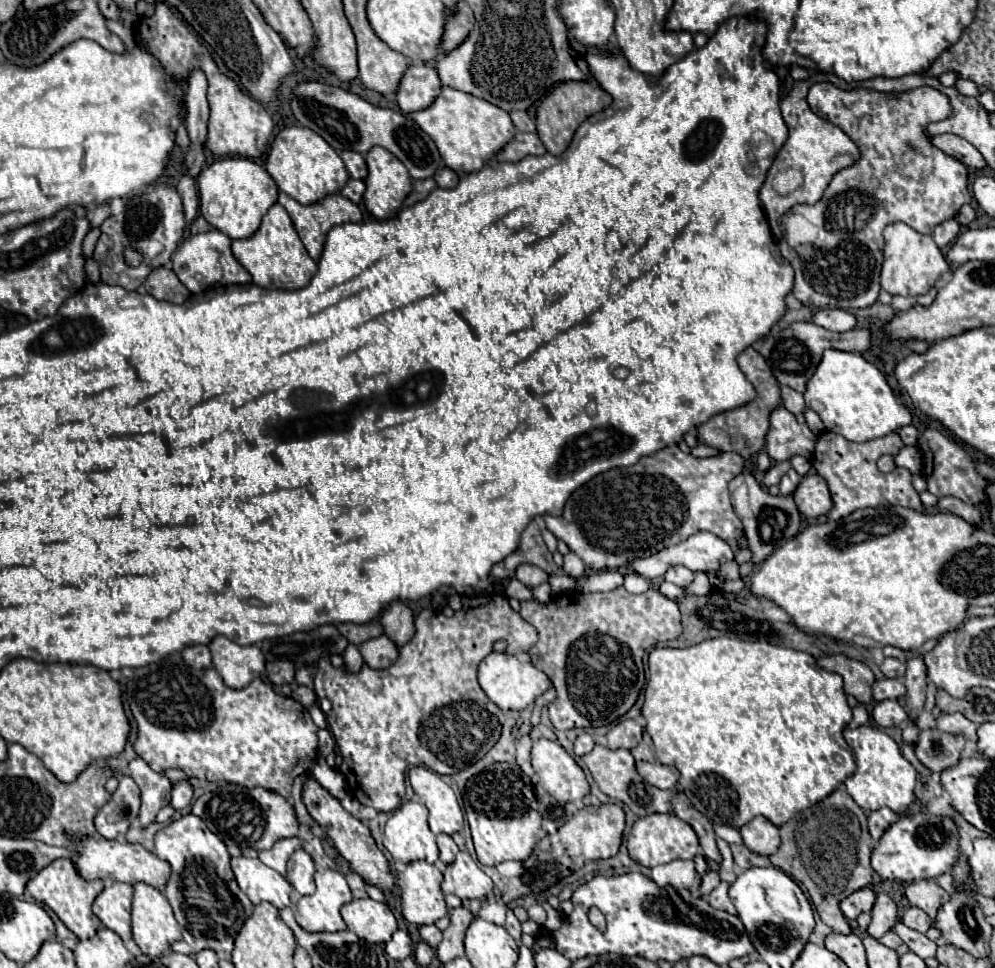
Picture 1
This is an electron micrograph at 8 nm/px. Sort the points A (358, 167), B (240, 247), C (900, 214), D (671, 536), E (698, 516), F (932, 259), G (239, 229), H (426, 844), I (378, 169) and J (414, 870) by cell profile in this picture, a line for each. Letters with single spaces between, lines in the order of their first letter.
A
B
C
D E
F
G
H
I
J

